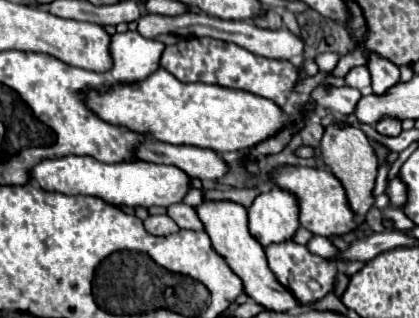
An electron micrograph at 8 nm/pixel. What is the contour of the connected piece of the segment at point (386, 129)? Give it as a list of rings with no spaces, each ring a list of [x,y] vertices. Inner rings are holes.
[[[384,118],[384,120],[380,120],[374,128],[376,128],[376,132],[382,134],[382,136],[398,136],[398,134],[402,132],[400,122],[394,120],[394,118]]]

